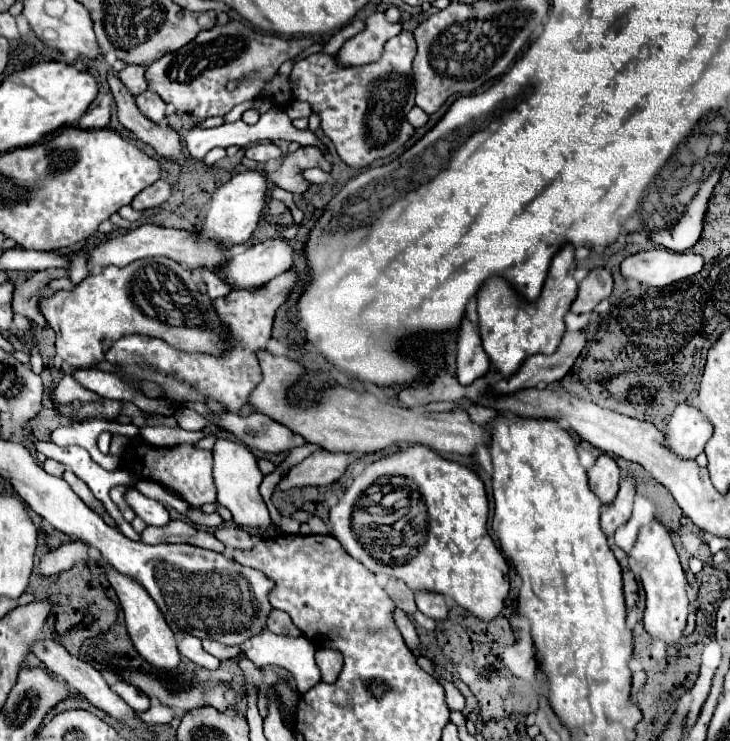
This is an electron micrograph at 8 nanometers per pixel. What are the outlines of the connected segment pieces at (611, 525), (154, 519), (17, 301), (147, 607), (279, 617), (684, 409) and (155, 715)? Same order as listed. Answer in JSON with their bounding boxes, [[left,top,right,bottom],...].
[[601,473,635,535],[125,487,171,527],[13,271,65,327],[107,567,181,671],[269,611,301,637],[663,401,713,459],[137,701,175,723]]

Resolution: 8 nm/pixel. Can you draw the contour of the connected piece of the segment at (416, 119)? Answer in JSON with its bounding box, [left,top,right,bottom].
[407,106,427,127]

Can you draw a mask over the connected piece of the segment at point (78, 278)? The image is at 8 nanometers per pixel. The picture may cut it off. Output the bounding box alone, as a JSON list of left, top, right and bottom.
[69,253,89,285]

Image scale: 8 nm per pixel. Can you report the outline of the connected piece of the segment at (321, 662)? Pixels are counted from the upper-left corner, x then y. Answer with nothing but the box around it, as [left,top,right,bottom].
[315,649,343,683]

